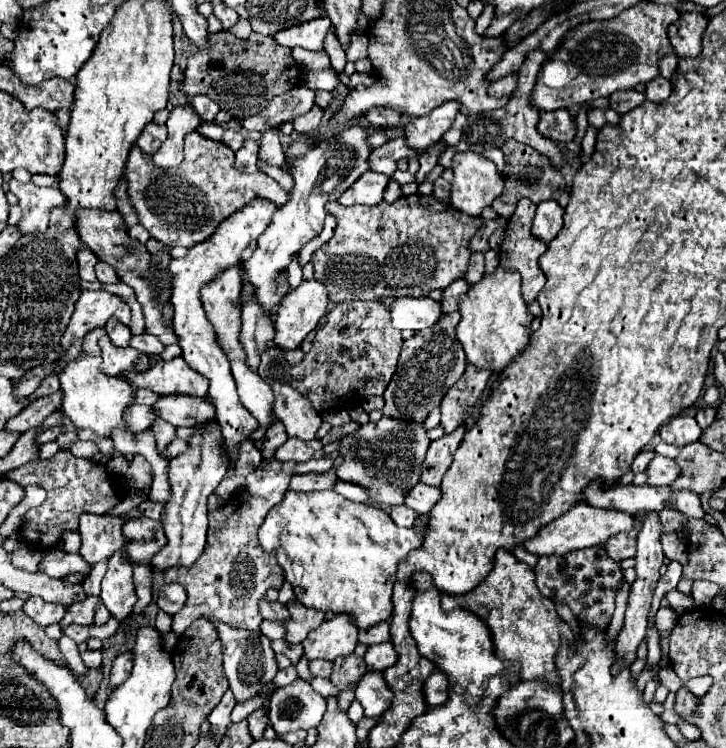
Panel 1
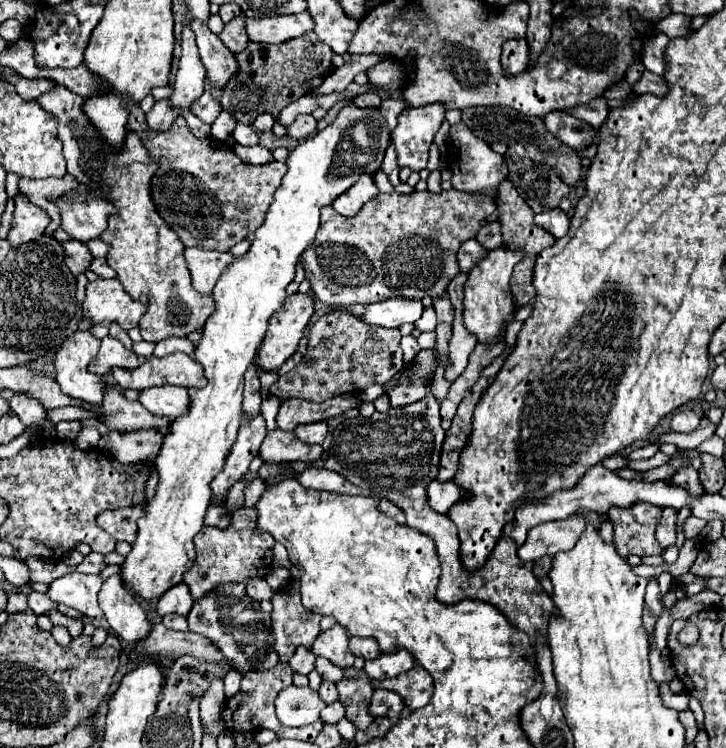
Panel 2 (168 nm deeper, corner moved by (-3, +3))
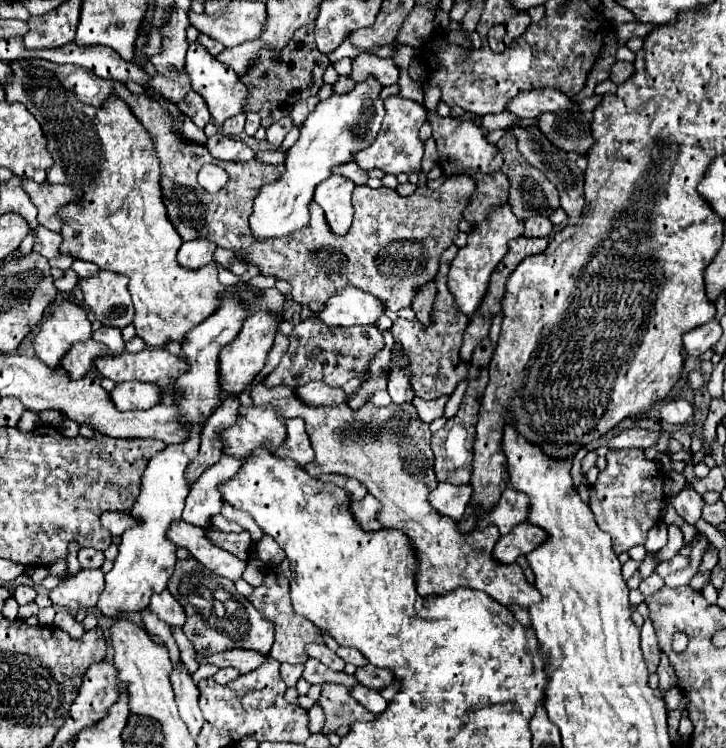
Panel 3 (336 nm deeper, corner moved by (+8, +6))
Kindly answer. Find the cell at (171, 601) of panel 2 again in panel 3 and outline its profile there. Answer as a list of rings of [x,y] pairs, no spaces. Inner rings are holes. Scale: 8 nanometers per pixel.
[[[164,590],[160,594],[152,594],[148,610],[170,626],[182,626],[186,620],[184,608],[172,598],[172,594],[168,590]]]

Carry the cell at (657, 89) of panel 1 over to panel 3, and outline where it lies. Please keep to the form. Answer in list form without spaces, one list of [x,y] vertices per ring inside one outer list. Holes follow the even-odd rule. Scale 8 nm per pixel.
[[[616,62],[612,66],[612,74],[610,74],[610,80],[614,84],[624,84],[624,80],[632,78],[634,76],[634,64],[630,62]]]

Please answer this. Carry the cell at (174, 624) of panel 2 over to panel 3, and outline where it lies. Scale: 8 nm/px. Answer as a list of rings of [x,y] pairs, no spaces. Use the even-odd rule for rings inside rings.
[[[172,628],[172,636],[174,636],[174,640],[176,640],[176,644],[178,644],[178,648],[180,648],[180,658],[184,660],[184,664],[186,664],[186,670],[188,672],[196,672],[198,670],[198,666],[196,666],[196,662],[194,662],[194,656],[192,656],[192,644],[186,640],[186,636],[184,636],[184,632],[182,632],[182,628]]]

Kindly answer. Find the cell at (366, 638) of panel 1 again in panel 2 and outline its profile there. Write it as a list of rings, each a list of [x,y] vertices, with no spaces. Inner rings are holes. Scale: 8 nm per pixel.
[[[349,637],[351,653],[363,659],[375,659],[379,655],[375,639],[363,639],[363,637]]]

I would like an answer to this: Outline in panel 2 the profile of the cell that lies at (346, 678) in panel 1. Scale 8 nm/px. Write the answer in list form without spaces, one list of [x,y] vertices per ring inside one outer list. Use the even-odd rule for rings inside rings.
[[[355,667],[345,669],[343,681],[337,683],[339,691],[339,701],[345,707],[345,717],[357,727],[357,729],[367,729],[373,723],[373,715],[369,713],[369,703],[373,689],[369,685],[369,679],[365,671],[359,671]]]

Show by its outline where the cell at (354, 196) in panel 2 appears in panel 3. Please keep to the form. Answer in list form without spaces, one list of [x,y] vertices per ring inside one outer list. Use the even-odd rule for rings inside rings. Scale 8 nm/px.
[[[330,176],[328,180],[324,180],[324,184],[320,184],[314,192],[314,202],[322,206],[326,220],[332,228],[332,232],[336,234],[344,234],[348,232],[350,224],[352,224],[352,192],[354,192],[354,182],[344,178],[344,176]]]

